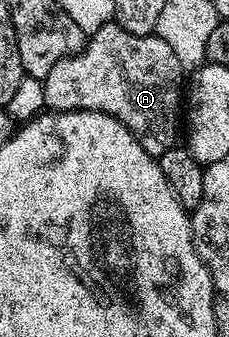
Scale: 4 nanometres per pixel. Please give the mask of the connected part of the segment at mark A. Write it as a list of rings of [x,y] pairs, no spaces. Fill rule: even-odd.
[[[108,22],[103,28],[99,28],[94,34],[88,35],[84,48],[77,54],[72,54],[66,58],[61,58],[59,64],[55,64],[55,68],[51,68],[51,72],[47,72],[45,77],[45,104],[50,111],[58,110],[98,110],[112,118],[118,118],[128,130],[135,136],[135,140],[139,140],[139,144],[143,144],[143,148],[155,159],[160,159],[163,152],[167,152],[172,146],[178,145],[177,138],[177,121],[183,118],[183,69],[179,64],[179,60],[175,58],[175,53],[163,41],[163,39],[148,34],[147,36],[135,36],[131,32],[127,32],[123,28],[119,28],[117,23]]]

